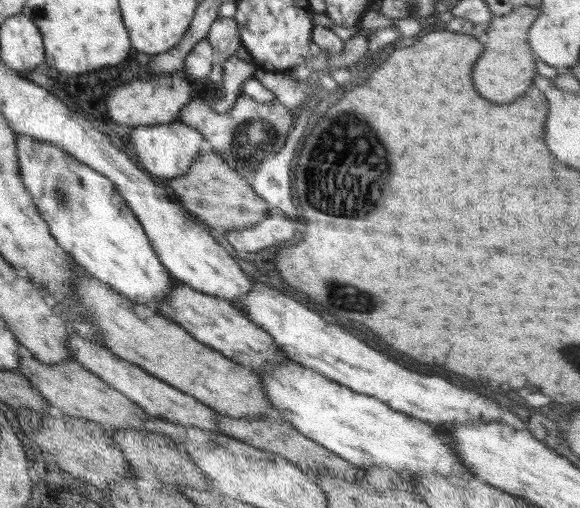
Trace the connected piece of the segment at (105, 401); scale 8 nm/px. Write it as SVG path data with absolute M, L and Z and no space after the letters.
M20 345L18 347L17 366L19 372L36 388L37 392L51 405L52 409L70 416L76 416L100 425L107 432L135 428L145 430L142 419L147 413L124 394L117 392L108 383L103 382L91 371L83 368L73 358L61 364L47 366L39 362L30 351Z

